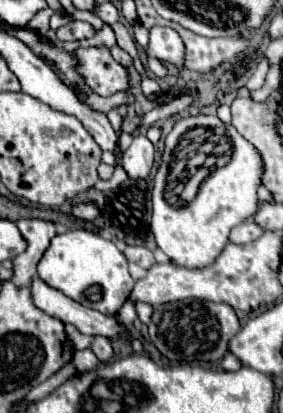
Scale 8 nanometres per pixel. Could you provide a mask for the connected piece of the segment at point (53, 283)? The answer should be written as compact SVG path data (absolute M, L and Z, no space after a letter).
M72 229L52 237L38 263L38 277L66 297L104 315L116 315L134 287L124 253L112 241L84 229Z

